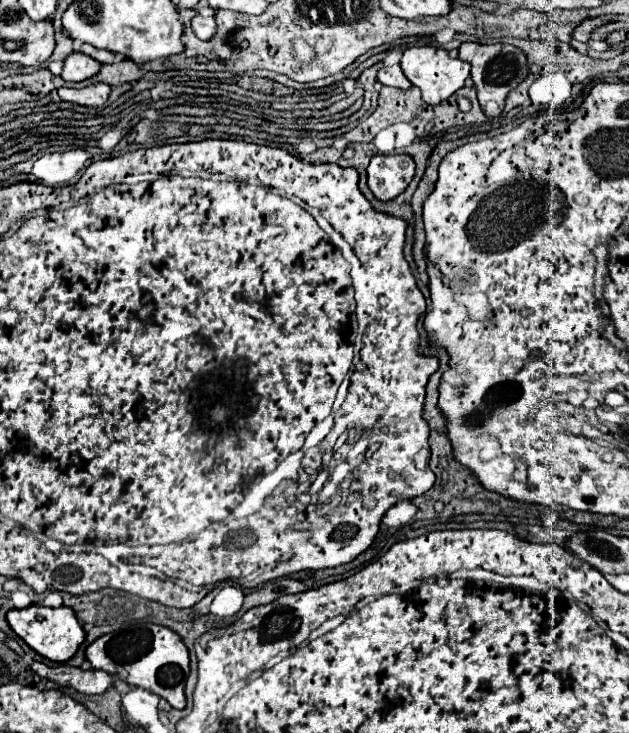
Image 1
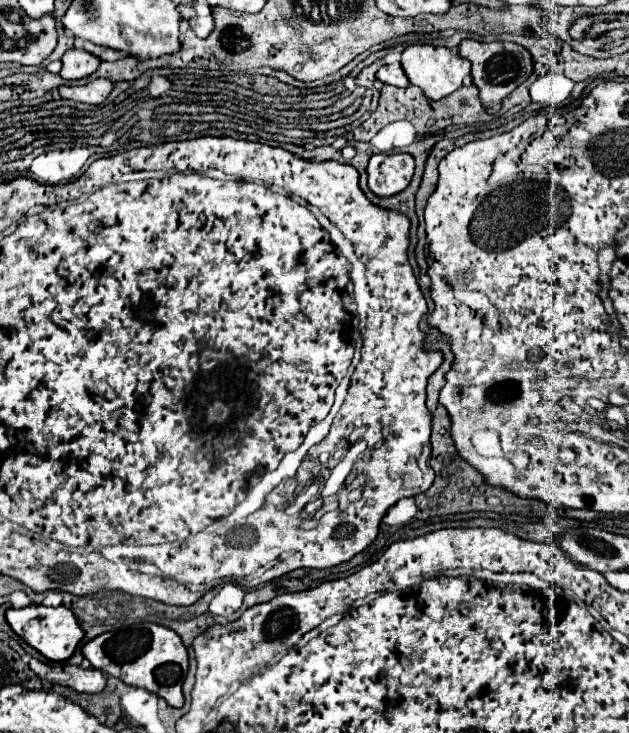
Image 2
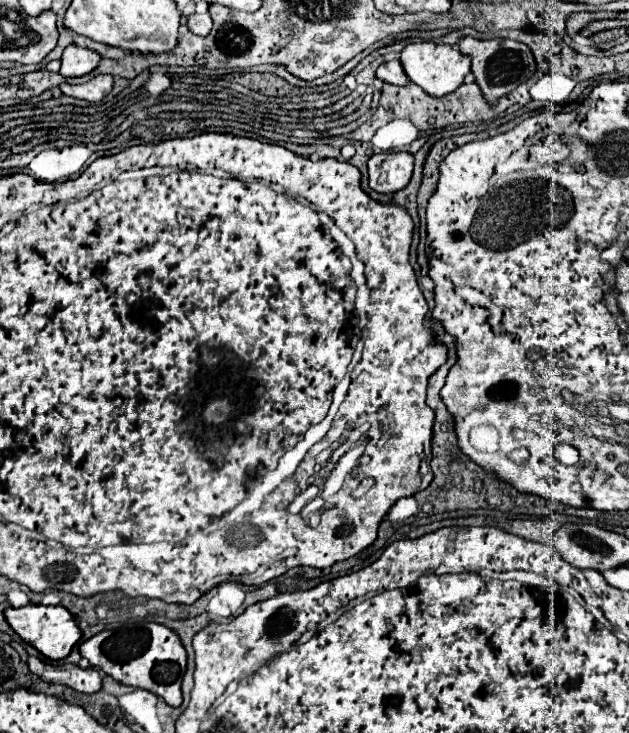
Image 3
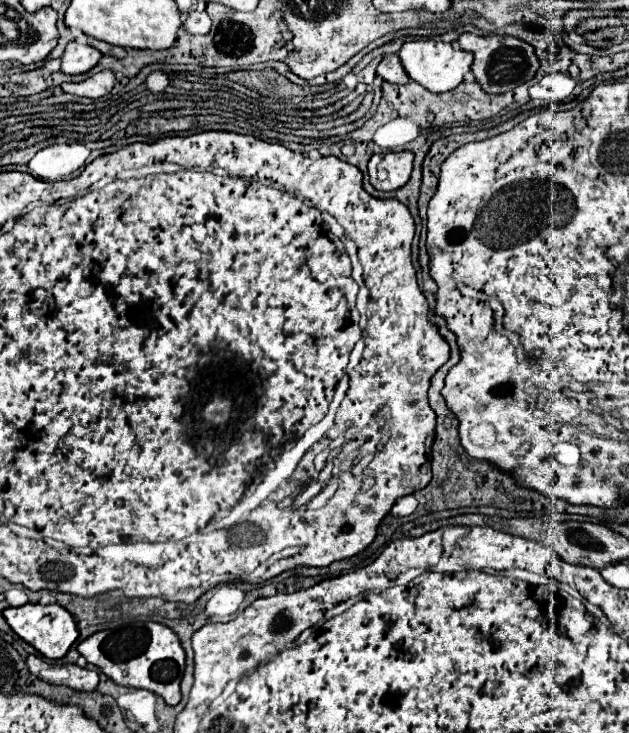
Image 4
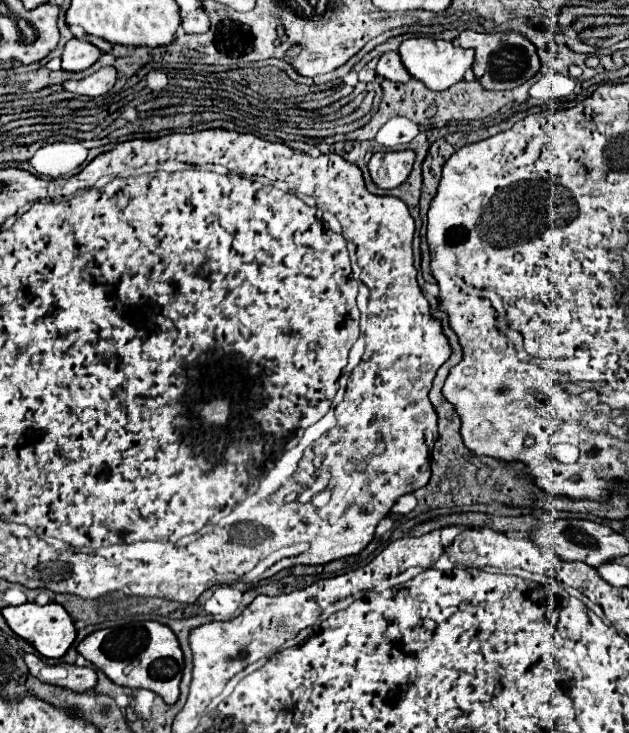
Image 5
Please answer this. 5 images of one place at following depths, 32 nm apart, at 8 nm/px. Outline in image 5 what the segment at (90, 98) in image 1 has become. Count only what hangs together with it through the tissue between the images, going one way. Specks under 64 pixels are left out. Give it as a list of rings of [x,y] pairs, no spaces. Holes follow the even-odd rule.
[[[106,66],[106,68],[100,68],[98,72],[94,72],[92,76],[82,78],[82,80],[68,80],[68,82],[62,84],[62,88],[70,90],[70,92],[74,92],[78,96],[96,98],[96,96],[102,96],[102,94],[110,92],[114,82],[116,82],[116,70]]]

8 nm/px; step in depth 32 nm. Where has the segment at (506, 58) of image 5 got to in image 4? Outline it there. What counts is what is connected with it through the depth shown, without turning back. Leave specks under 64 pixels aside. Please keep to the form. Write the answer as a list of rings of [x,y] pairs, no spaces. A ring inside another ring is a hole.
[[[462,34],[458,38],[458,44],[462,50],[468,50],[474,54],[472,72],[476,76],[476,82],[482,86],[486,94],[504,94],[508,90],[514,90],[516,86],[528,82],[540,68],[534,48],[518,38],[512,36],[476,36],[476,34]]]

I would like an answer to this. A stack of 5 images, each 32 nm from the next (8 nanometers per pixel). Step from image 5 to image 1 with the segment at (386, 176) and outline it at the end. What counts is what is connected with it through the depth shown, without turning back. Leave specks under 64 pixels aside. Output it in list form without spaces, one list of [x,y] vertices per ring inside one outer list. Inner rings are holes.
[[[408,154],[396,156],[374,156],[368,166],[368,188],[372,194],[382,200],[394,200],[400,192],[406,190],[414,176],[414,164]]]

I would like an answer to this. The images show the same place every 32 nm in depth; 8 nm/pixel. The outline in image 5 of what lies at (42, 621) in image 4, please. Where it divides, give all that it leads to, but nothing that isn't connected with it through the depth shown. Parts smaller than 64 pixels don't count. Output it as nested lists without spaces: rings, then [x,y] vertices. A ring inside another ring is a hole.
[[[26,602],[26,604],[20,604],[20,606],[6,606],[2,610],[2,614],[4,614],[8,626],[20,638],[30,642],[44,658],[62,658],[76,638],[76,628],[74,628],[70,614],[56,602],[50,602],[46,606],[40,606],[40,604],[34,604],[34,602]]]

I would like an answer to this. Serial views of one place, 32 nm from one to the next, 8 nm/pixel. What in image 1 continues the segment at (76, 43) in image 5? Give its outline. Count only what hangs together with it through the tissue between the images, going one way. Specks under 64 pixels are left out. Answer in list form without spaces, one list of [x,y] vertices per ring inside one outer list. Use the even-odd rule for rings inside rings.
[[[74,52],[64,60],[62,78],[68,82],[84,82],[84,80],[90,80],[92,76],[96,76],[98,72],[100,72],[100,64],[94,58]]]

